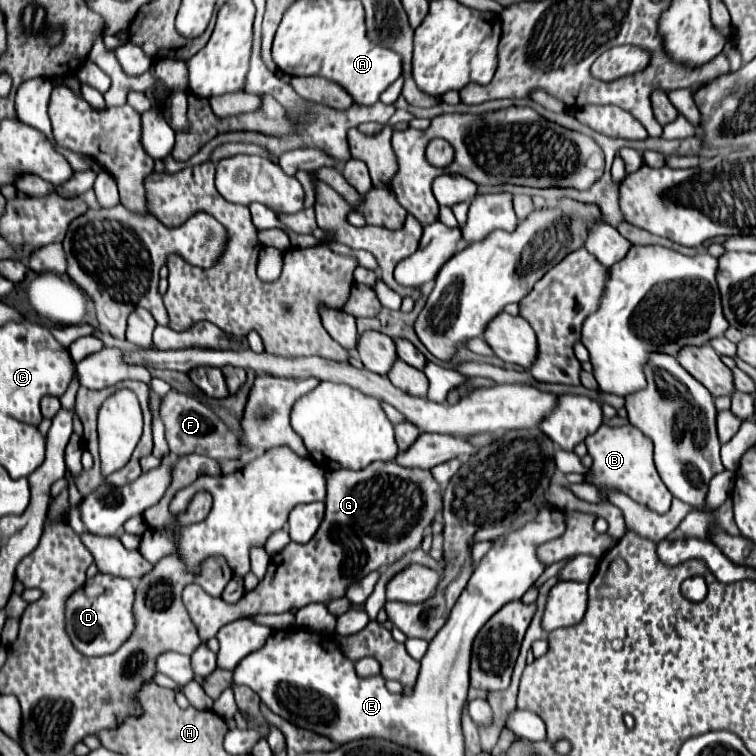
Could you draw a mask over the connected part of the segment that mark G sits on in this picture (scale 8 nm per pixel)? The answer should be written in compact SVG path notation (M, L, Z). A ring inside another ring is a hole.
M375 461L375 465L361 469L359 473L351 473L347 469L339 471L327 471L327 511L325 519L319 525L313 539L305 545L291 543L287 549L271 557L271 565L267 569L267 577L253 589L251 593L245 593L243 599L235 605L225 603L223 599L215 599L207 595L199 585L187 585L183 591L185 607L195 621L199 629L199 637L203 641L209 641L217 635L217 631L241 617L253 617L253 615L269 615L269 613L287 613L291 609L301 609L309 603L327 603L331 599L345 597L347 589L361 581L371 571L377 571L379 567L387 567L395 563L399 557L403 557L409 551L415 551L421 547L425 529L435 521L435 515L443 509L443 489L427 469L409 469L397 463L389 461Z

